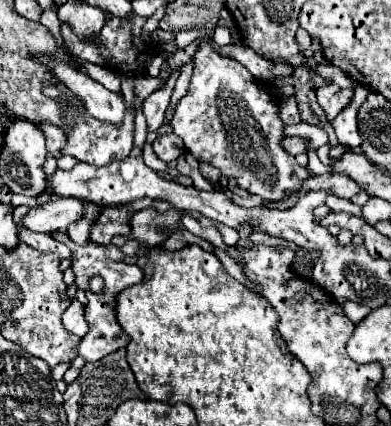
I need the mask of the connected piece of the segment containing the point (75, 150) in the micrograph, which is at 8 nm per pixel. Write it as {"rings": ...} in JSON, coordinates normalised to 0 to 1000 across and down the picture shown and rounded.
{"rings":[[[327,261],[317,289],[307,298],[286,298],[281,289],[246,284],[225,265],[205,265],[189,279],[189,303],[174,312],[174,336],[159,350],[159,364],[189,364],[199,378],[230,383],[230,387],[271,387],[292,373],[317,373],[338,354],[338,312],[343,312],[343,270]]]}

